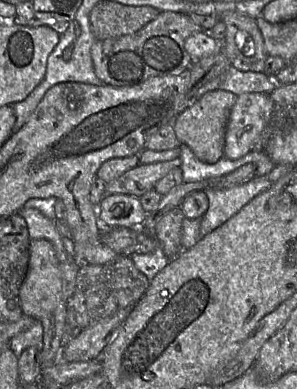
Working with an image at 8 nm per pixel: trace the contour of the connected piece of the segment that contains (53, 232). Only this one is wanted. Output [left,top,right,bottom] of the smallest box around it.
[17,207,66,262]

